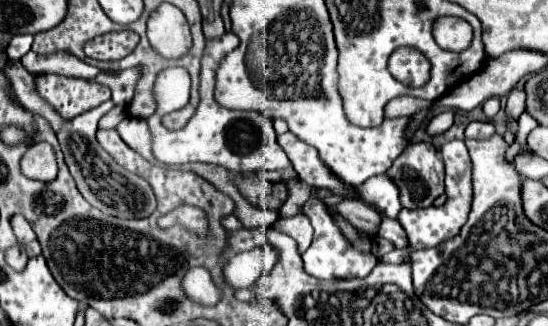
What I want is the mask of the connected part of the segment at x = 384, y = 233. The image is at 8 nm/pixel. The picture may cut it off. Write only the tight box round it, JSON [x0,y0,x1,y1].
[379,215,409,249]

